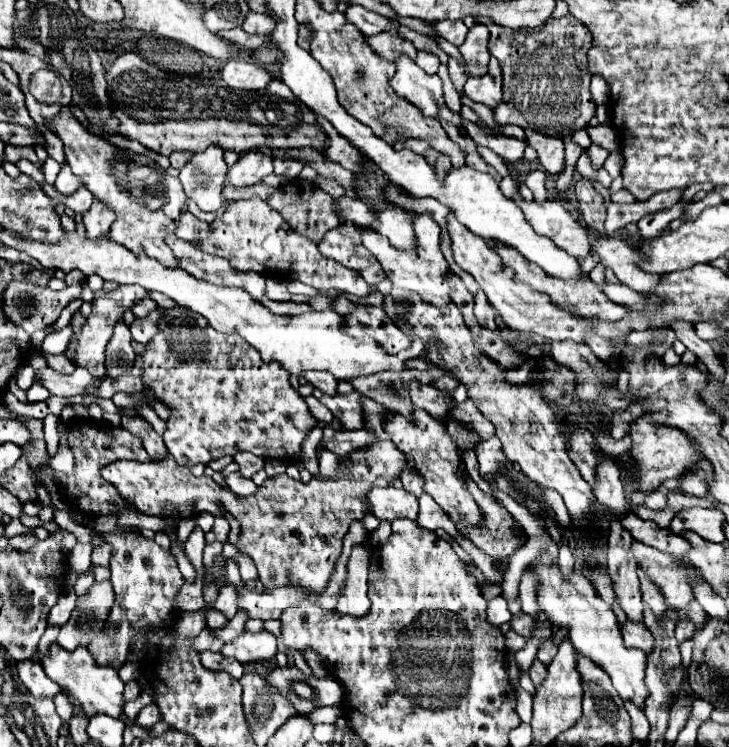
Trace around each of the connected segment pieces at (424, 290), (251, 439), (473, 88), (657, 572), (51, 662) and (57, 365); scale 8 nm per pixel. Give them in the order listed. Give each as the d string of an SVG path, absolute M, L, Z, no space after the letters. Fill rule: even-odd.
M424 213L424 215L412 215L412 223L414 223L416 245L410 251L402 251L402 249L392 247L386 237L382 237L376 231L370 231L366 227L360 227L362 243L380 261L380 265L386 271L386 277L394 285L418 293L424 301L428 301L432 305L448 305L450 303L450 289L448 289L448 283L446 283L444 275L450 269L448 269L448 263L444 261L444 255L442 255L440 243L438 243L440 225L428 213Z
M180 305L164 309L164 317L160 319L160 331L146 345L146 351L142 355L136 355L134 367L128 373L116 379L106 377L100 387L94 387L94 391L84 391L82 397L90 395L110 399L118 391L124 391L128 395L148 393L148 397L152 391L152 397L170 409L170 419L166 421L164 431L164 443L174 461L186 467L198 465L200 461L208 465L212 459L234 455L236 451L250 451L258 457L296 457L300 453L302 439L316 425L316 419L308 411L306 401L290 385L286 371L282 371L278 363L262 361L258 351L254 351L254 347L250 347L242 337L216 333L200 315ZM172 353L182 353L186 357L202 355L204 359L172 363Z
M492 57L488 73L484 77L470 77L466 81L466 95L486 107L496 107L502 99L502 71L498 61Z
M632 541L632 553L636 559L636 565L648 575L648 579L658 585L664 601L668 607L682 609L688 605L692 597L692 585L686 581L686 577L698 577L700 575L692 569L680 569L672 565L672 557L668 553L656 551L654 547L648 547L640 541Z
M56 643L50 647L50 655L42 657L42 667L46 675L56 681L70 699L76 699L88 717L96 713L106 713L114 719L120 719L124 713L124 681L118 677L118 671L108 665L98 665L92 653L86 647L78 647L76 651L64 651Z
M44 355L44 359L48 361L48 365L60 373L72 373L74 367L70 365L70 361L66 359L66 355Z

